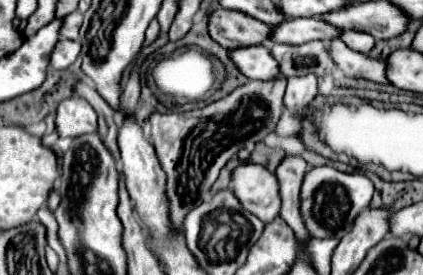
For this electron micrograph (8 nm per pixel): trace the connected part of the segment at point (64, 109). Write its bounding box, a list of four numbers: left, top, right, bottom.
[56,97,98,137]

